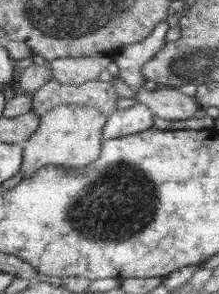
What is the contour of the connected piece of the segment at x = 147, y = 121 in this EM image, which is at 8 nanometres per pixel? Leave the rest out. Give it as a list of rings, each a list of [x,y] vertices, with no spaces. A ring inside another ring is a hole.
[[[142,103],[128,109],[116,110],[107,117],[102,137],[105,140],[140,133],[153,127],[153,119],[152,111]]]

